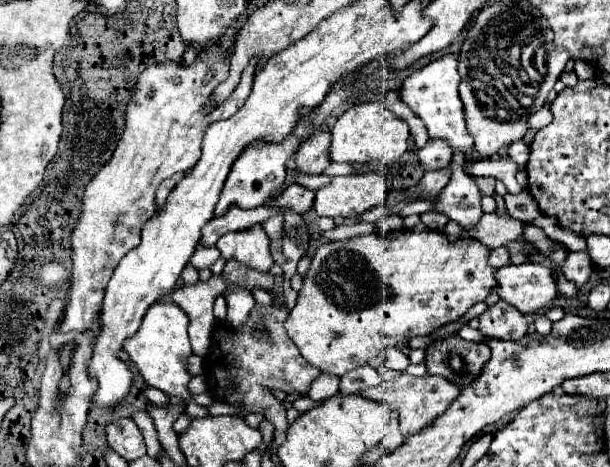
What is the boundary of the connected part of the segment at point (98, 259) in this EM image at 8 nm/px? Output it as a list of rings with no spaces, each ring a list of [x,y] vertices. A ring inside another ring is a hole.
[[[220,41],[206,45],[194,59],[194,63],[184,65],[182,61],[162,61],[156,65],[148,65],[136,79],[134,85],[134,95],[128,101],[124,109],[124,131],[122,137],[112,153],[112,159],[96,173],[96,177],[86,185],[84,195],[82,195],[82,213],[78,217],[78,223],[74,225],[72,231],[72,287],[70,287],[70,301],[64,311],[64,321],[62,321],[62,331],[86,331],[94,327],[94,321],[98,319],[102,299],[104,299],[104,289],[114,273],[114,267],[120,263],[120,259],[134,249],[140,243],[140,229],[142,225],[158,213],[158,207],[154,203],[154,193],[158,185],[166,179],[172,177],[174,173],[180,171],[190,171],[196,161],[200,159],[202,151],[202,135],[212,125],[214,121],[228,119],[232,117],[246,97],[250,95],[252,89],[252,79],[256,73],[258,59],[252,57],[248,67],[242,73],[242,79],[238,87],[232,91],[232,95],[220,103],[218,107],[210,109],[210,113],[204,113],[204,105],[216,85],[226,79],[228,71],[228,61],[230,61],[230,51],[222,49]]]

